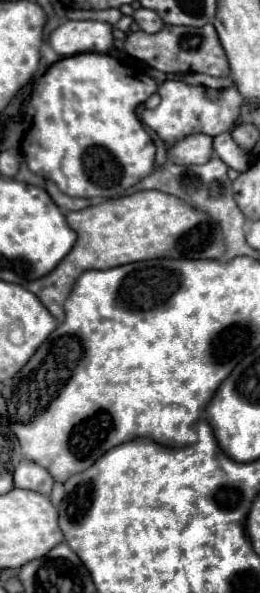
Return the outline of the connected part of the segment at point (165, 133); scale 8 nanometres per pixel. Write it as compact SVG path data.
M164 81L158 89L158 95L160 95L160 105L154 109L144 109L140 119L158 135L158 139L164 143L166 149L170 149L174 143L194 133L206 133L210 137L216 137L224 131L230 131L234 121L238 119L242 103L242 97L234 87L224 89L220 99L210 101L206 97L206 87L190 87L184 85L182 81Z

